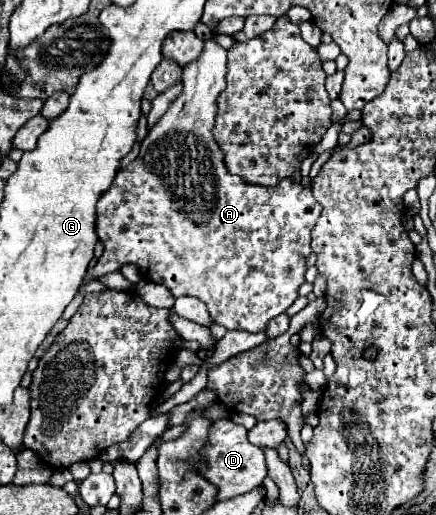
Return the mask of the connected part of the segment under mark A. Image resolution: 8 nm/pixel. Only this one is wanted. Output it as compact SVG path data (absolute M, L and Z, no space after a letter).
M208 38L204 42L202 54L196 60L192 60L188 66L184 66L182 86L184 86L182 94L170 104L166 114L158 120L158 124L142 140L138 158L116 174L112 186L98 200L96 234L98 234L98 240L104 244L104 254L98 258L96 266L88 268L84 283L96 280L102 274L120 270L124 264L130 262L130 264L136 264L140 268L144 278L168 286L170 292L174 294L174 298L178 298L178 296L196 296L196 298L200 298L208 306L208 312L210 312L210 316L216 324L222 324L228 330L238 330L240 328L240 330L248 330L248 332L262 332L270 318L276 318L278 314L282 314L298 298L298 288L304 282L306 258L310 256L310 232L316 226L316 220L320 216L320 204L314 200L310 188L304 188L302 184L296 184L290 178L288 180L284 178L276 186L266 188L266 186L246 184L246 182L242 182L242 178L236 178L236 176L228 174L228 170L224 166L224 154L220 152L220 148L216 146L216 140L212 138L212 126L214 126L214 116L216 116L216 98L226 86L226 50L214 38Z

